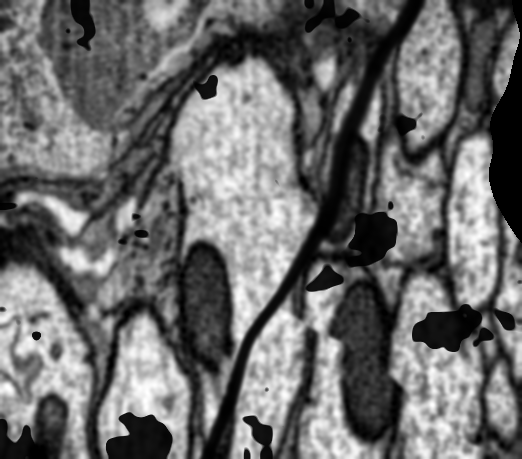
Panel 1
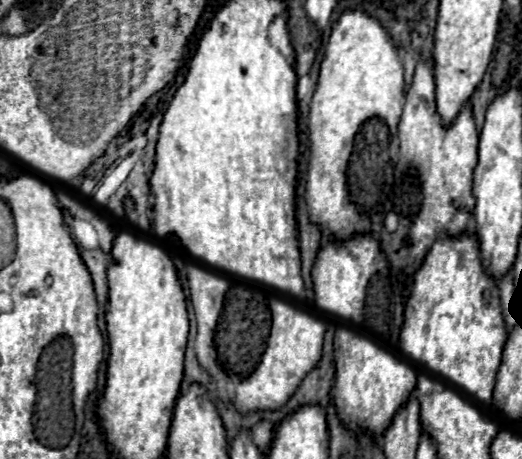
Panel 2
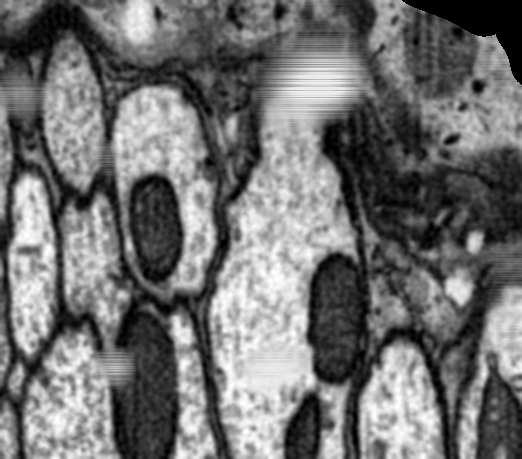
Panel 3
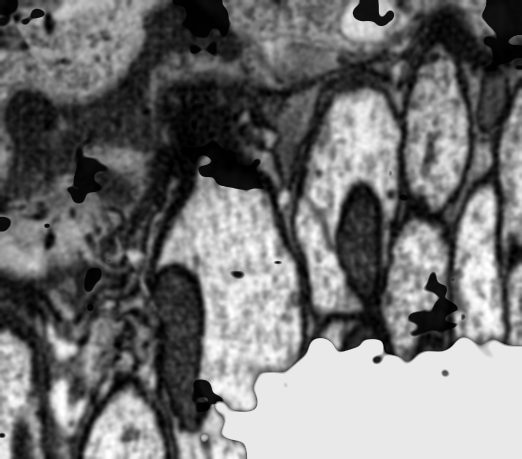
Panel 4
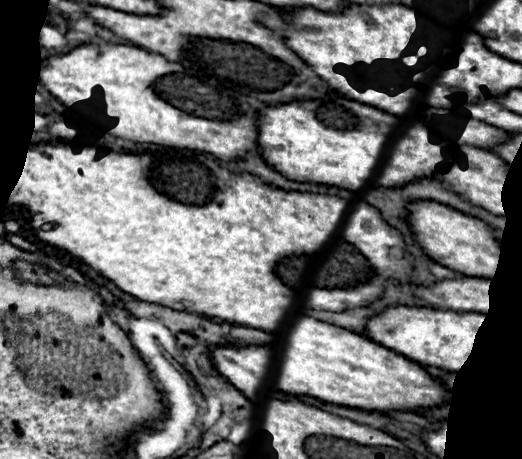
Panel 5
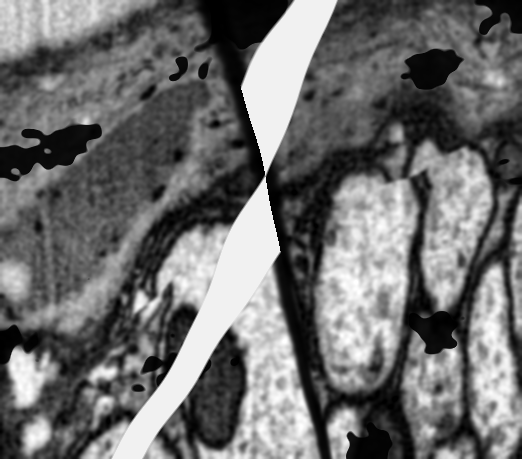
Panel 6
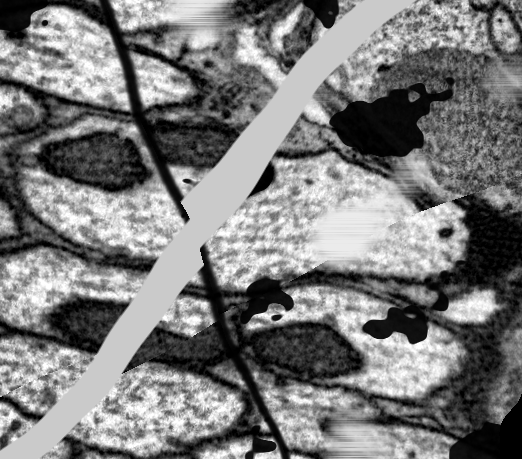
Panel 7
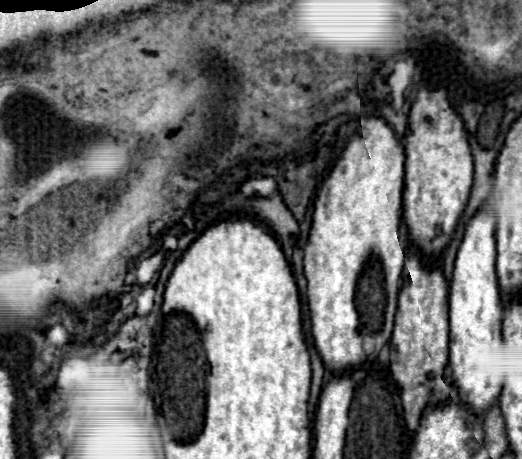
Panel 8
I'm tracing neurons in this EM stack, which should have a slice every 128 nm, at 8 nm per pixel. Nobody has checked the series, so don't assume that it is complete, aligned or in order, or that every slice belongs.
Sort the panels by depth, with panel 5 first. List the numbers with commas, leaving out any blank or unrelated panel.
5, 2, 7, 1, 3, 4, 8, 6

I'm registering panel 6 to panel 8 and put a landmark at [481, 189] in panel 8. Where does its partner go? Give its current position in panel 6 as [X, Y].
[504, 202]

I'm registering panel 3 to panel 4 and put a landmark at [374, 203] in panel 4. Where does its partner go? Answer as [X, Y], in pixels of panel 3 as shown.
[140, 215]

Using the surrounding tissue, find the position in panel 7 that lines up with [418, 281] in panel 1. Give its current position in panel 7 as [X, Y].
[205, 397]

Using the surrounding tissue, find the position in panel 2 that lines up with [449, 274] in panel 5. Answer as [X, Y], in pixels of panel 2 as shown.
[265, 423]

